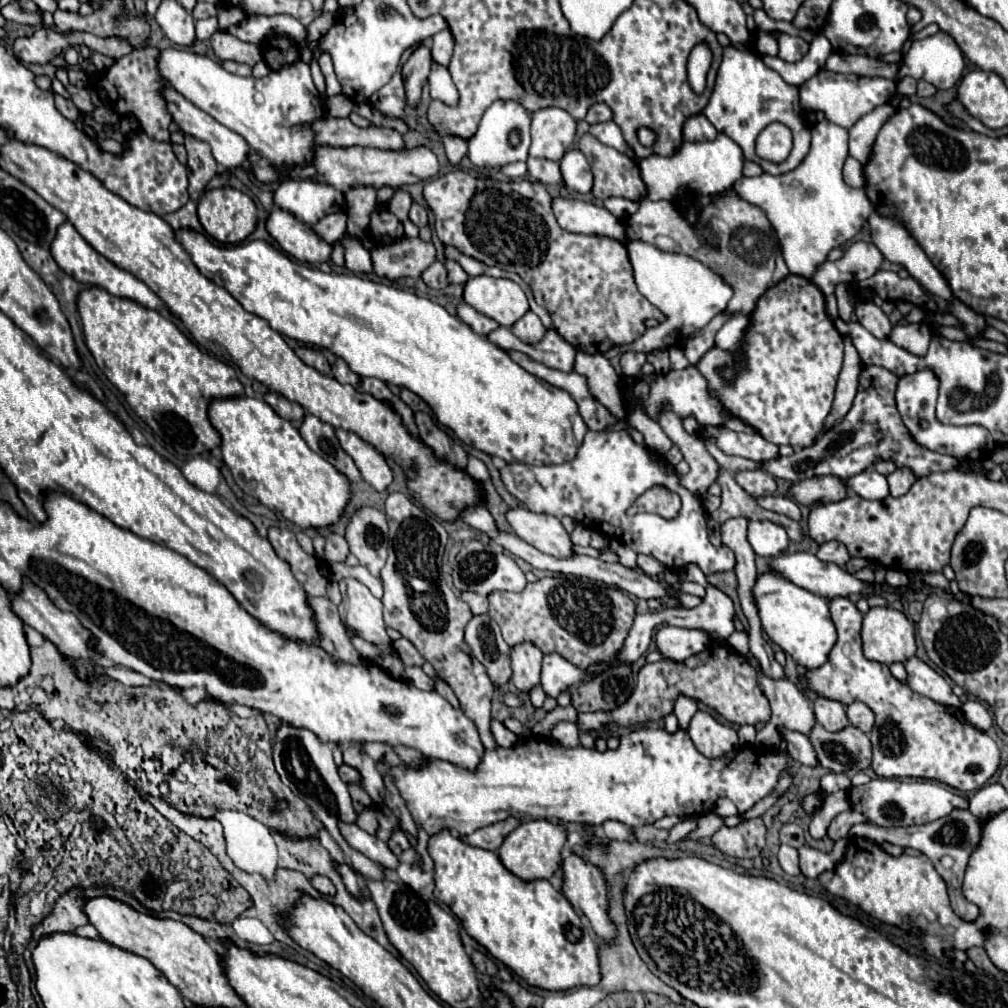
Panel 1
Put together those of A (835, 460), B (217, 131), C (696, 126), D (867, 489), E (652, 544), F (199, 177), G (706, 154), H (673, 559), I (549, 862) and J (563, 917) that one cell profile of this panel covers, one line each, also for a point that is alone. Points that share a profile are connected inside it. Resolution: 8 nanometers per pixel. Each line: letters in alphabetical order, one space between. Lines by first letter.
A
B
C
D
E H
F
G
I
J

